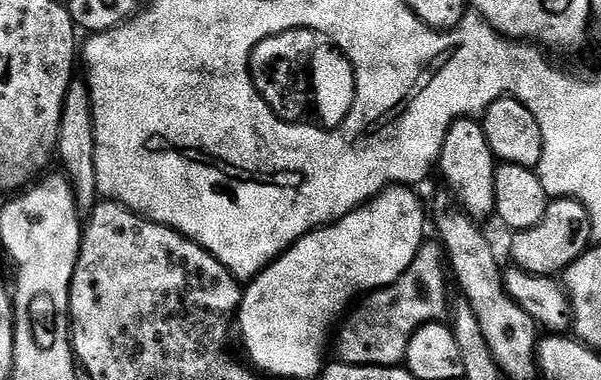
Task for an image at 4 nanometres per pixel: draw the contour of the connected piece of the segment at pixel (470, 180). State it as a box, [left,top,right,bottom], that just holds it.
[440,119,496,221]

